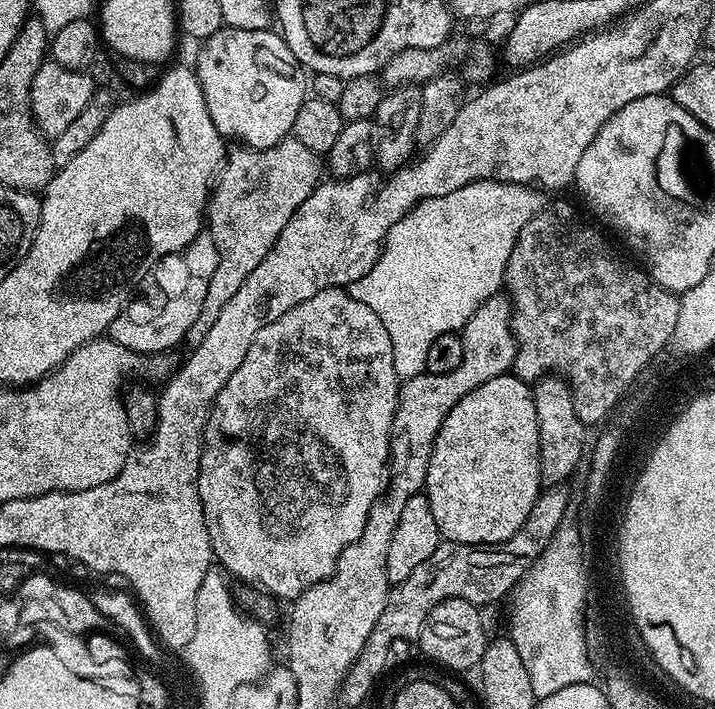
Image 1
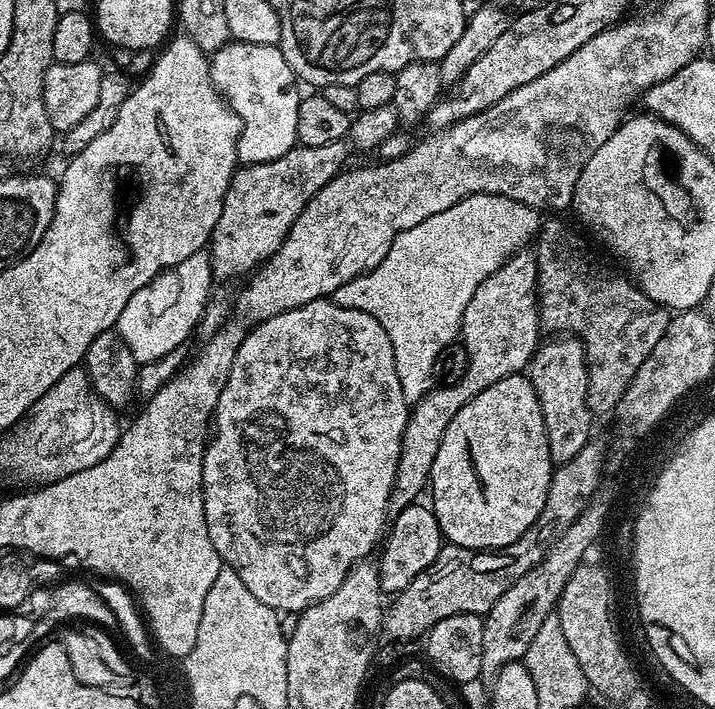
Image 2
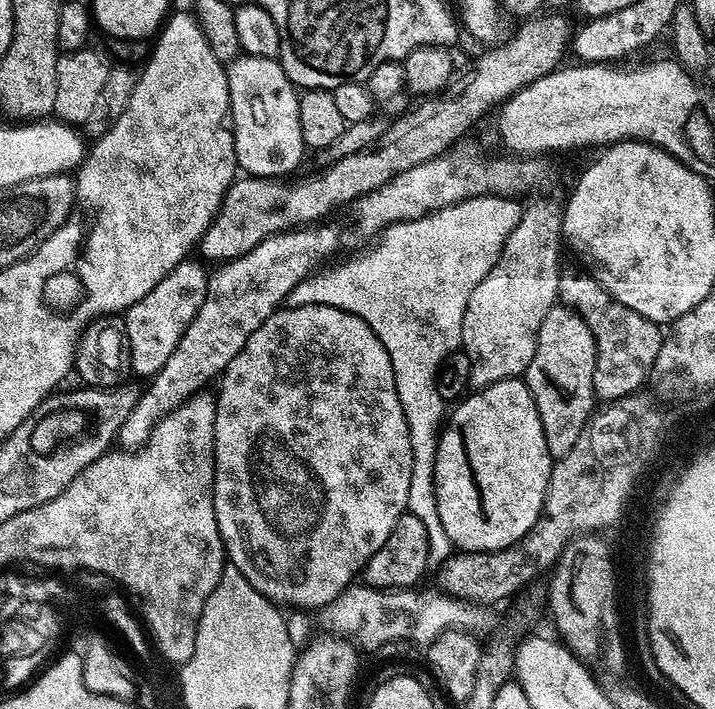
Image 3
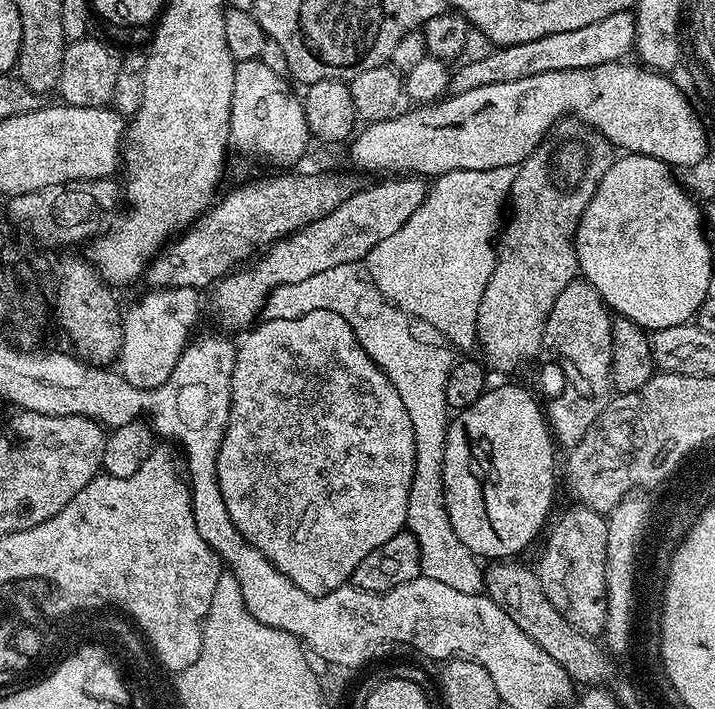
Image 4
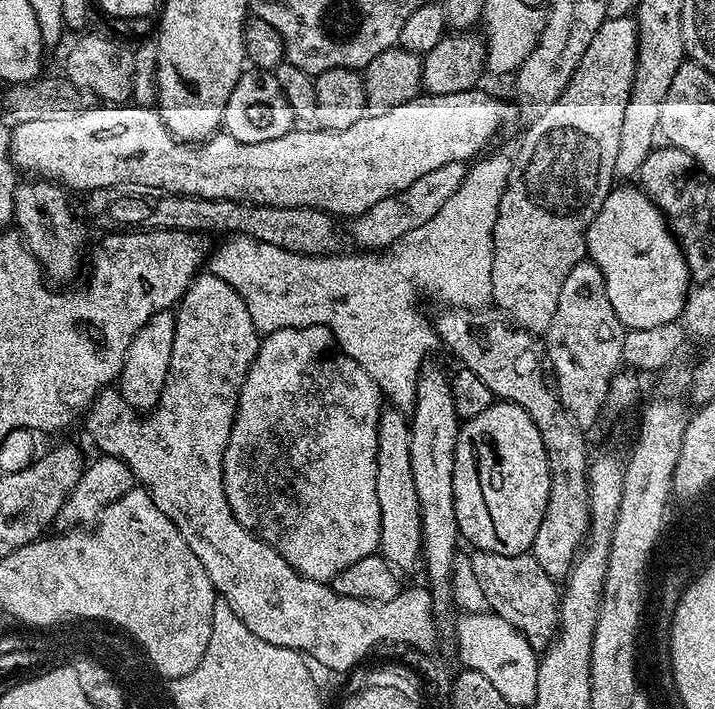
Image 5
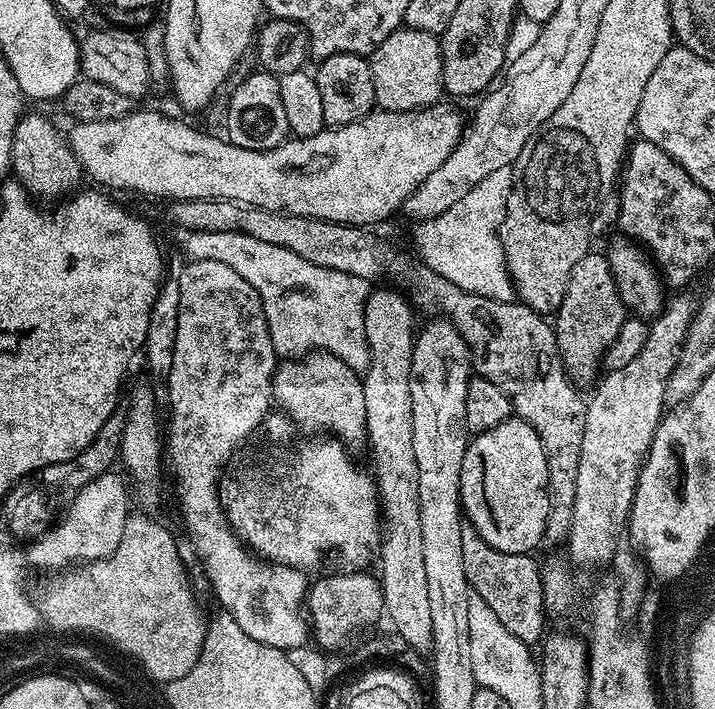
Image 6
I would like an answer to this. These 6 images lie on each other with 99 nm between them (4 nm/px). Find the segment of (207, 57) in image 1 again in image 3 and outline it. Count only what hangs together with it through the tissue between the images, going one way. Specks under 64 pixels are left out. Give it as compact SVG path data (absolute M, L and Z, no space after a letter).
M239 55L235 60L231 61L226 68L228 74L228 93L230 94L230 127L232 129L232 137L234 138L234 154L236 155L236 163L241 173L250 176L262 176L265 178L284 178L292 172L304 160L306 149L302 142L302 126L298 126L298 106L300 98L296 85L290 82L290 78L282 70L279 59L271 60L270 58L258 58L257 56Z

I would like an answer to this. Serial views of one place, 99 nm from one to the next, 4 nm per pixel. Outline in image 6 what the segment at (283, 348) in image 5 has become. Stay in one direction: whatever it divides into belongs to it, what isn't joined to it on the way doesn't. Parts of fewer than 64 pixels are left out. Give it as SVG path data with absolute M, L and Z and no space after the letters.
M317 350L309 352L307 356L285 359L277 367L276 374L272 378L272 398L275 407L287 416L297 429L300 427L304 434L327 434L345 446L363 445L367 441L366 394L361 373L350 370L350 366L346 366L334 354Z

